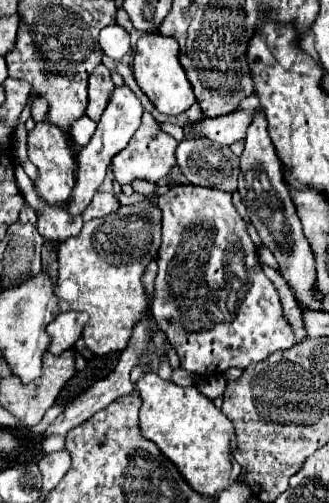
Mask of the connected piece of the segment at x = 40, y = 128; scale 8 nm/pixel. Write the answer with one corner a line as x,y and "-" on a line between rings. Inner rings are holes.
49,121
37,123
27,135
27,155
39,171
39,177
33,181
37,195
51,207
63,207
75,185
75,155
71,153
71,145
63,139
63,131

